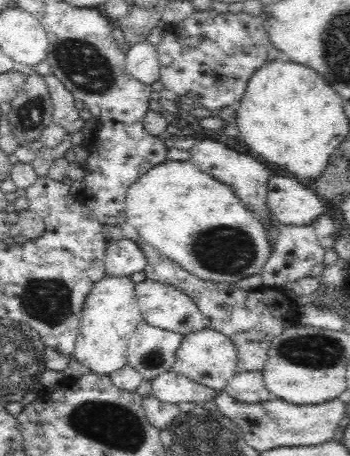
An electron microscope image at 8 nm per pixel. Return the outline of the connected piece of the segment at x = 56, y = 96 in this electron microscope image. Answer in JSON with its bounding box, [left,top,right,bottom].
[44,74,84,133]

